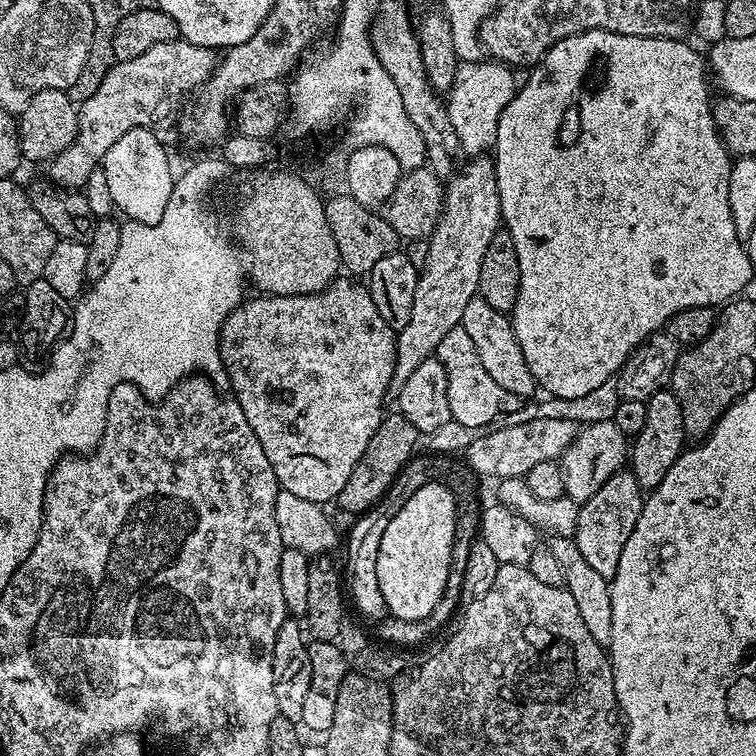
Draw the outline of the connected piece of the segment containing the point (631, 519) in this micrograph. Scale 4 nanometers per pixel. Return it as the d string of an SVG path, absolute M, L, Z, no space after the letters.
M621 470L606 478L597 492L586 503L579 505L574 537L578 551L594 571L610 582L618 570L618 558L622 558L626 538L630 538L630 534L634 534L634 526L638 526L638 514L642 514L645 499L645 489L638 486L631 470Z

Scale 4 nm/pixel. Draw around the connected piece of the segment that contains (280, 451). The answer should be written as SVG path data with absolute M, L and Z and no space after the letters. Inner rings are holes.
M337 278L332 281L328 287L314 294L298 294L297 296L270 296L267 294L257 295L257 300L251 298L245 299L240 307L233 310L226 319L220 331L220 357L224 363L224 374L227 383L232 383L230 389L231 395L238 402L238 406L242 406L242 414L246 414L246 422L250 422L250 430L254 430L258 442L262 442L262 450L266 450L266 458L270 458L270 466L274 466L274 474L276 480L280 483L281 489L290 494L295 494L297 498L306 498L306 502L314 502L321 506L328 506L328 503L335 501L339 497L342 486L346 486L346 481L350 479L350 470L354 470L354 466L358 466L358 458L362 458L362 450L366 450L366 446L370 442L370 438L374 438L374 430L378 430L381 420L386 415L386 407L384 408L384 399L388 396L388 388L393 387L392 375L394 374L394 366L396 365L396 337L397 333L387 322L378 314L378 306L374 306L374 298L368 293L367 287L363 283L355 284L352 280L344 280L345 278Z

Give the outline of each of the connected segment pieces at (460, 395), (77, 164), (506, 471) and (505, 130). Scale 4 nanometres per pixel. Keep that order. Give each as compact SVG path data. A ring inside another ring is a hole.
M458 326L450 330L450 334L446 334L442 342L438 342L434 356L442 362L446 370L446 398L450 402L450 414L454 422L476 428L493 421L499 415L516 411L522 405L521 397L502 390L502 386L498 386L494 378L490 378L489 372L478 359L474 341L464 328Z
M181 38L158 42L158 46L150 46L150 50L138 54L138 58L113 64L98 87L83 97L78 108L78 134L62 154L47 161L47 179L65 190L83 189L92 171L101 167L106 150L110 150L126 130L155 129L156 124L170 119L179 110L184 96L203 89L216 71L217 63L218 56L213 49L194 46Z
M535 419L534 422L519 423L504 430L496 430L494 434L483 435L471 442L466 449L467 467L477 477L496 476L497 481L511 476L523 476L541 462L559 461L564 451L574 442L578 425L565 419Z
M595 28L589 32L579 32L573 36L562 38L544 57L540 63L535 65L527 73L528 81L521 83L516 89L516 94L512 101L502 110L498 118L497 138L494 147L494 163L496 166L496 181L498 182L498 198L500 199L500 218L503 227L512 235L514 246L518 250L518 270L520 271L520 289L516 295L516 305L513 306L510 313L510 319L514 326L514 334L518 338L518 346L522 346L522 354L526 358L526 366L530 366L530 374L534 374L537 385L544 388L549 397L558 398L577 398L597 389L598 386L613 379L620 367L626 362L626 358L635 348L646 339L647 336L653 336L655 332L661 331L667 325L668 320L674 315L687 308L694 306L723 306L733 298L739 297L740 292L754 276L754 270L750 266L750 258L744 249L742 238L734 230L734 220L730 218L730 170L732 169L733 157L729 156L724 148L722 138L716 129L716 123L712 117L712 105L714 96L708 93L708 84L710 88L710 72L706 67L706 60L703 55L700 56L691 48L690 45L684 44L683 39L664 40L662 37L650 38L649 36L623 36L607 32L601 28Z

